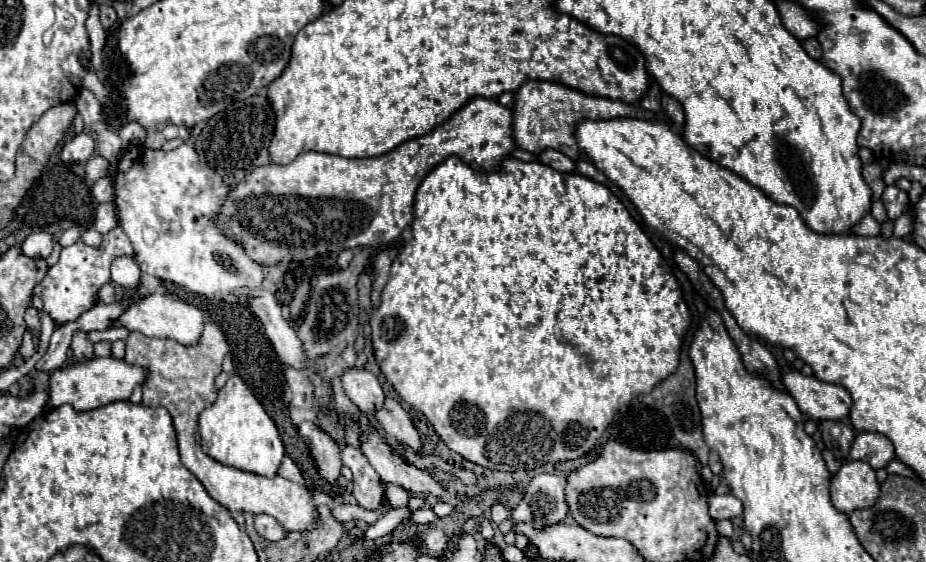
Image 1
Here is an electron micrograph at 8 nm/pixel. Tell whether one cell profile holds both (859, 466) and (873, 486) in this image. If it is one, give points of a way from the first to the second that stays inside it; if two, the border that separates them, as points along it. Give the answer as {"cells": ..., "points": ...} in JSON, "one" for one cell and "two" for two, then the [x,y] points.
{"cells":"one","points":[[859,484]]}

